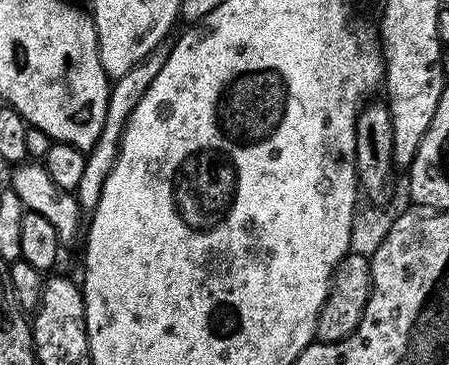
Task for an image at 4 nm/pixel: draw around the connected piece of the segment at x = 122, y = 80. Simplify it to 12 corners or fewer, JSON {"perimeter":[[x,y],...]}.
{"perimeter":[[161,41],[111,84],[100,139],[76,191],[92,211],[118,159],[126,120],[168,63]]}

